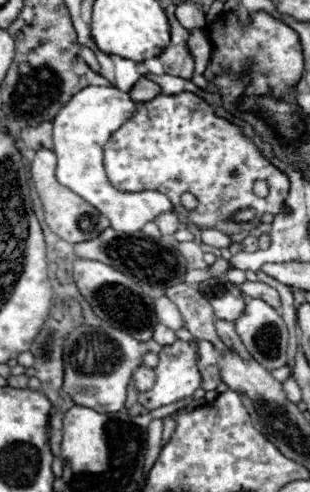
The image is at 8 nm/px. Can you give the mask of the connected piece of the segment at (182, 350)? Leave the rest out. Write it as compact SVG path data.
M177 340L171 346L163 346L163 350L159 352L159 364L155 370L157 372L155 386L147 392L139 392L139 404L145 406L147 410L155 410L159 406L173 404L173 402L179 402L183 398L193 396L193 392L201 386L201 372L199 372L197 360L199 360L199 352L189 342Z

